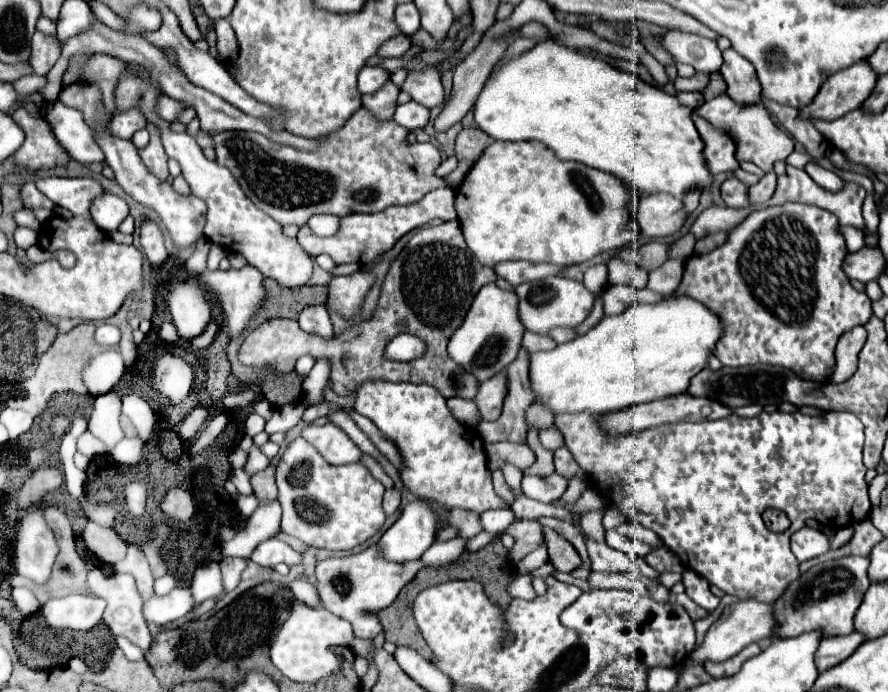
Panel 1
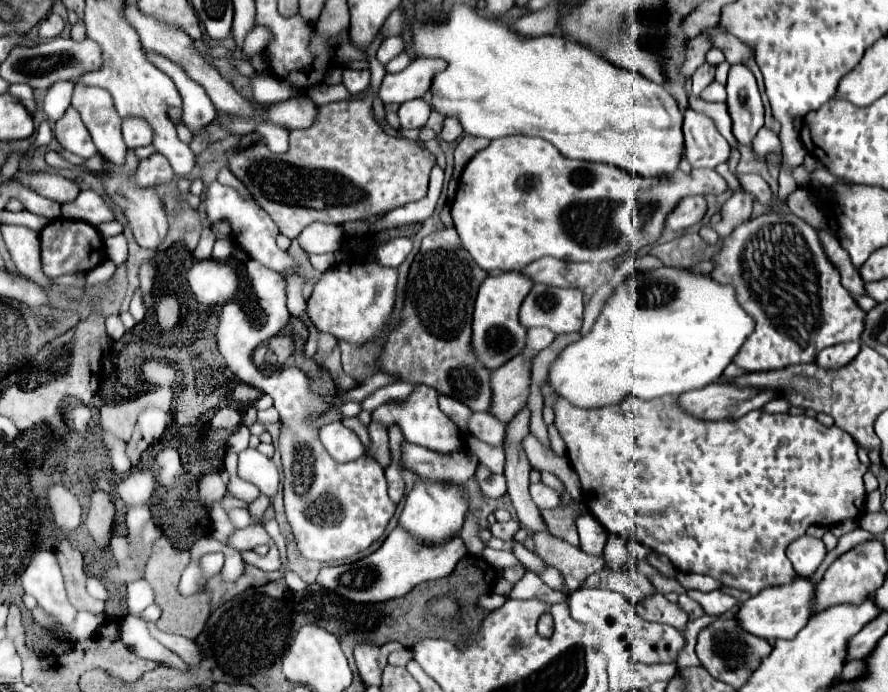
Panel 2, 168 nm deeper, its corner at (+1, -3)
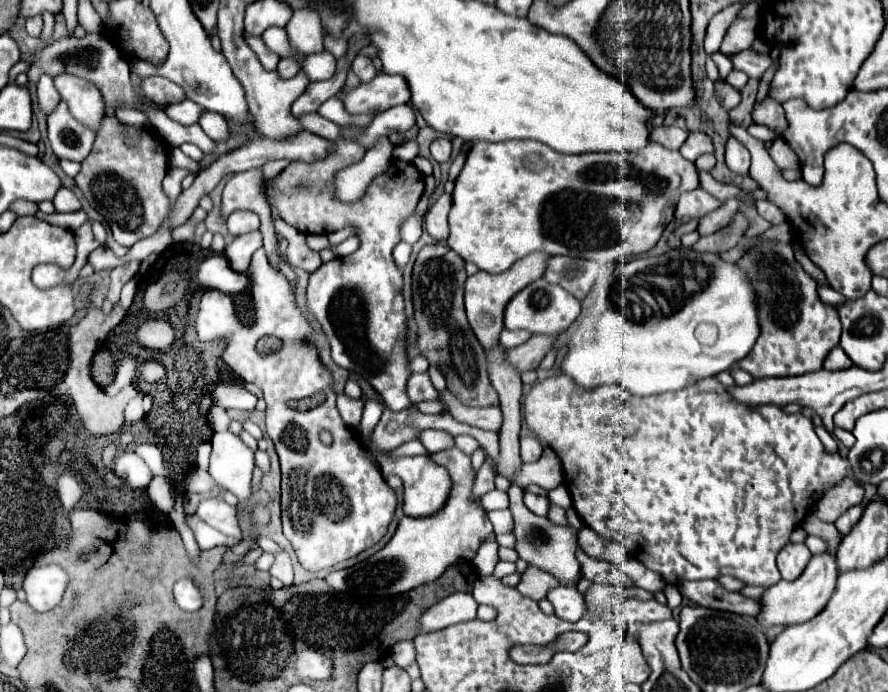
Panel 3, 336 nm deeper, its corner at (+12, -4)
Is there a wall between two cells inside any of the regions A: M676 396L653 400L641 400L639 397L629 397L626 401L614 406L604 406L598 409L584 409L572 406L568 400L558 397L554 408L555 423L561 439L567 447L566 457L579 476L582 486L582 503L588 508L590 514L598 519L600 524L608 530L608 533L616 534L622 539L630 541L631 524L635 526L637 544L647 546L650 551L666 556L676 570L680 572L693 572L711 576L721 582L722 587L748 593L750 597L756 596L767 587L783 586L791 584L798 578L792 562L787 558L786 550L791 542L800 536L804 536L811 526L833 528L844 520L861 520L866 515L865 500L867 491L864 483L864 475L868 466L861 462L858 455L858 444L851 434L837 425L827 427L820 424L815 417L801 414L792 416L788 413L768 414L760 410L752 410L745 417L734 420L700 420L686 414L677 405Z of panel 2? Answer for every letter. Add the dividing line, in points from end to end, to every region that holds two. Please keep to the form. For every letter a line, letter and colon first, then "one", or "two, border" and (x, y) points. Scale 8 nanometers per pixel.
A: one

